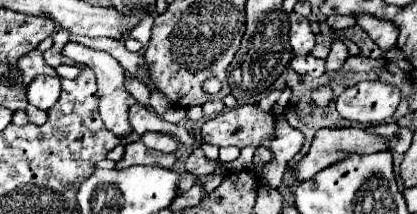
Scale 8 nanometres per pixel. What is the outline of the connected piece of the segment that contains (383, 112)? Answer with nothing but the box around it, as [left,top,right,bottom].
[335,81,401,125]

